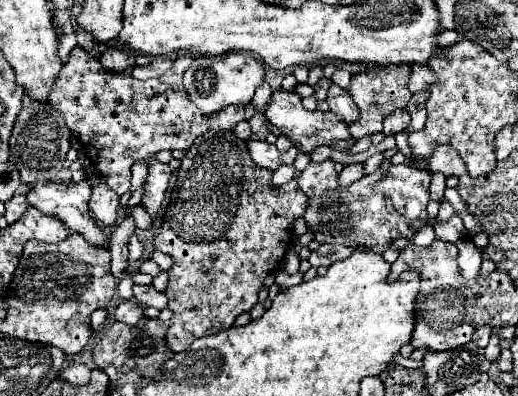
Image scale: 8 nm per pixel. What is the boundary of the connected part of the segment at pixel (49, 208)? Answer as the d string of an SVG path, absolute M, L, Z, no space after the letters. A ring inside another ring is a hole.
M90 178L78 182L78 184L72 184L72 186L66 186L66 184L56 184L56 182L38 182L34 186L34 190L28 194L28 202L38 208L40 212L44 214L52 214L56 218L60 218L70 230L82 234L92 246L98 246L98 248L108 248L108 234L104 232L102 226L98 226L98 222L92 220L90 212L88 212L88 198L90 198Z

